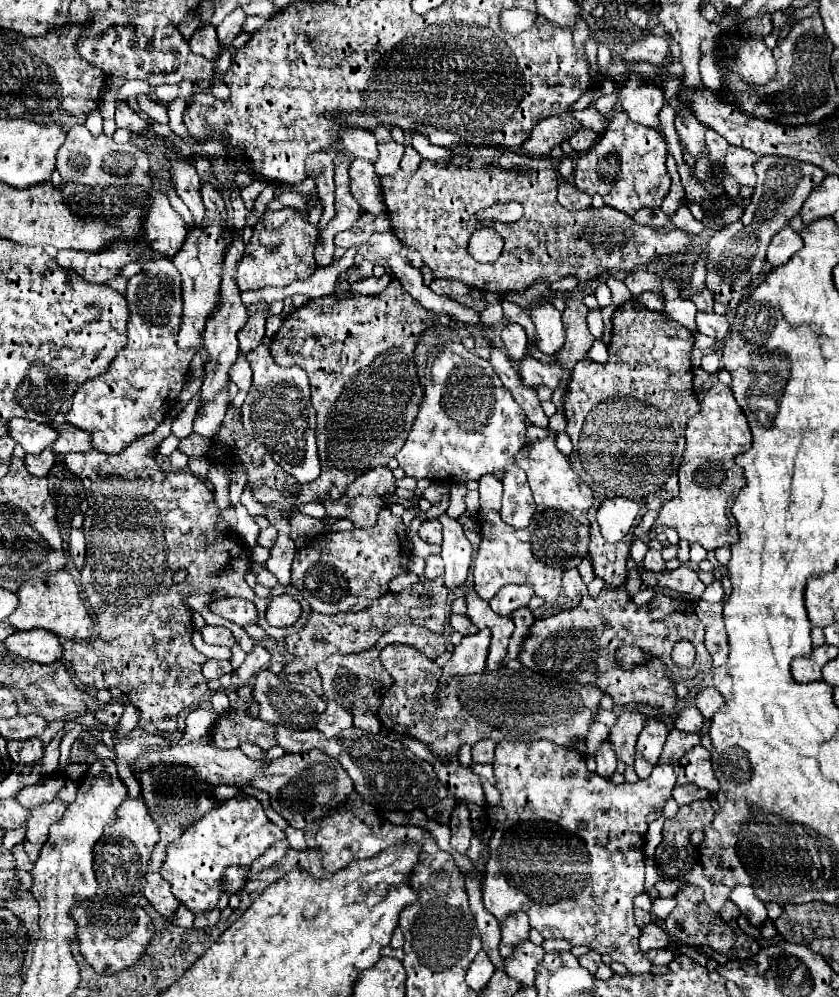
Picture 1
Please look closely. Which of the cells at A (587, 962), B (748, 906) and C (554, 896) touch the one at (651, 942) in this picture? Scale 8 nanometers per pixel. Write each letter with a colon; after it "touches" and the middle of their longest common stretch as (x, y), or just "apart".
A: apart
B: apart
C: touches (638, 942)

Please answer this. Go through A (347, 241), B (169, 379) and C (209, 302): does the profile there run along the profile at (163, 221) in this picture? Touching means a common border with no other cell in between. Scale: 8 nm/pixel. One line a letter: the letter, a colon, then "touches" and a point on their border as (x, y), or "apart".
A: apart
B: touches (163, 255)
C: touches (181, 246)

